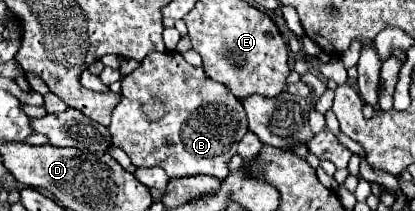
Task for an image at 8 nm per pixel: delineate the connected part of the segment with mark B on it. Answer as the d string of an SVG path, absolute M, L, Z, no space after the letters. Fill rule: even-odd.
M164 51L164 53L150 53L150 55L140 63L140 67L138 67L134 73L130 73L130 75L126 75L126 77L122 79L122 101L120 101L118 107L114 109L114 113L112 113L112 123L110 123L108 129L110 129L110 133L112 133L114 145L120 147L120 149L124 149L126 155L132 159L132 163L134 163L136 167L154 167L154 165L158 165L158 167L162 167L162 169L168 173L168 177L186 177L186 175L204 173L204 175L214 175L214 177L218 177L218 179L224 179L224 177L230 173L226 163L236 155L236 149L238 149L240 139L248 133L248 125L246 125L246 123L248 123L248 121L246 121L246 113L244 113L244 107L242 107L240 99L236 99L236 97L234 97L224 85L220 85L218 81L208 79L202 67L194 67L194 65L186 63L184 57L182 57L178 51Z

